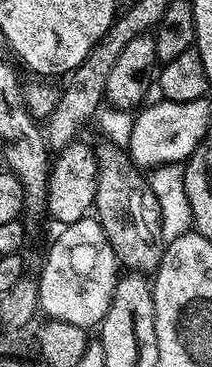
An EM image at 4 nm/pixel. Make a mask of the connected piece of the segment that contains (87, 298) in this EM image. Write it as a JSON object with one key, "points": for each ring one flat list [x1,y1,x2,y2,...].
{"points":[[94,216,82,217,77,223,66,226,63,234,51,245,47,258,43,261,43,270,37,273,39,278,39,308,50,319,61,319,77,327,90,330,91,325,98,326,109,311,111,296,121,269,115,260,115,252,105,235,105,231]]}

